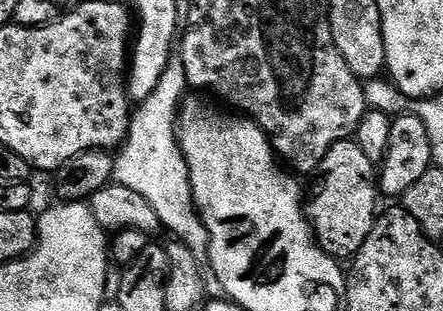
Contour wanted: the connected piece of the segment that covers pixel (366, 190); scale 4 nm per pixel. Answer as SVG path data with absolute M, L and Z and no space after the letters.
M356 140L337 141L335 147L327 151L323 163L319 163L312 181L313 190L307 193L305 216L317 239L317 245L327 255L338 259L356 257L379 213L378 170L371 159L359 151Z

